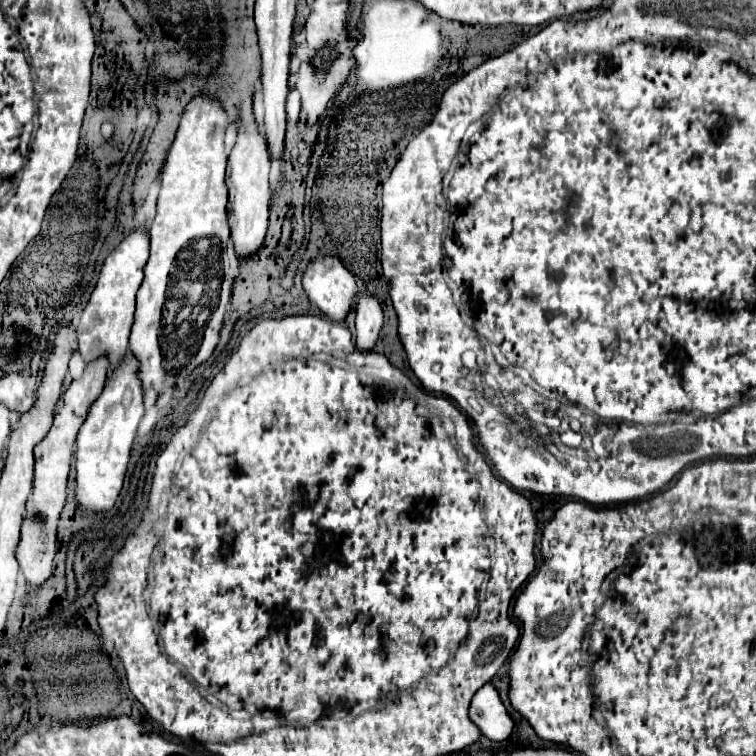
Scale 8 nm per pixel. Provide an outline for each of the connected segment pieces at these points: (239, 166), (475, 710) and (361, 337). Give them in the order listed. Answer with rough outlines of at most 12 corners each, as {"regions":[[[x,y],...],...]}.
{"regions":[[[253,120],[227,162],[229,228],[239,262],[269,218],[267,144]],[[491,684],[473,696],[469,718],[489,740],[505,740],[513,720]],[[373,296],[357,300],[357,348],[375,350],[383,312]]]}

